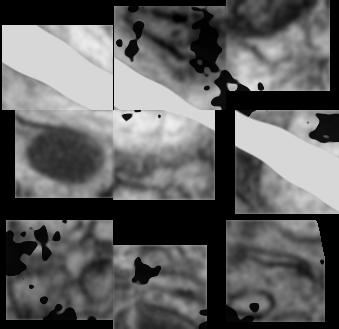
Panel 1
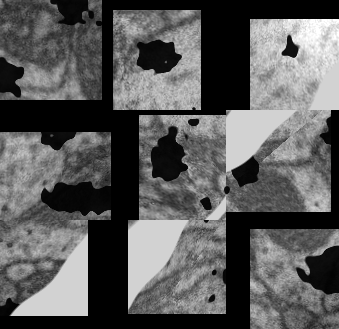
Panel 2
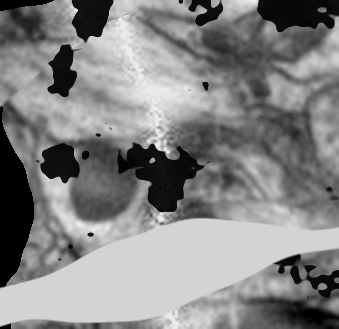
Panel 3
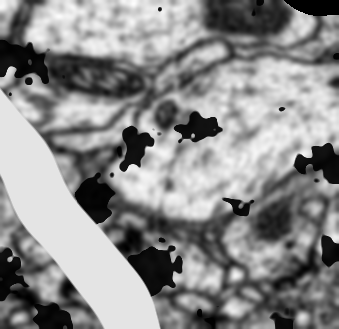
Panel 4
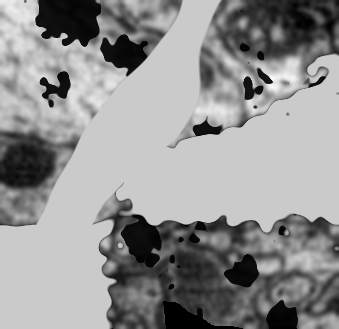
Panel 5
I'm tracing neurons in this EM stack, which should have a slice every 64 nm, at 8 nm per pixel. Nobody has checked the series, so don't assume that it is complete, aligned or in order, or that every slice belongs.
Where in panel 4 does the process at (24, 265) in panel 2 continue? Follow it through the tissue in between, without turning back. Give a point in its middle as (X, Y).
(20, 317)

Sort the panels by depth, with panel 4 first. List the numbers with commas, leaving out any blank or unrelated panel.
4, 5, 1, 3, 2

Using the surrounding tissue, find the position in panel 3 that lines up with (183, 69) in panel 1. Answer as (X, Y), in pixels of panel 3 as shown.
(201, 66)

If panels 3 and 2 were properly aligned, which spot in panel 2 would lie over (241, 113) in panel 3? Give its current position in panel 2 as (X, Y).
(153, 134)

